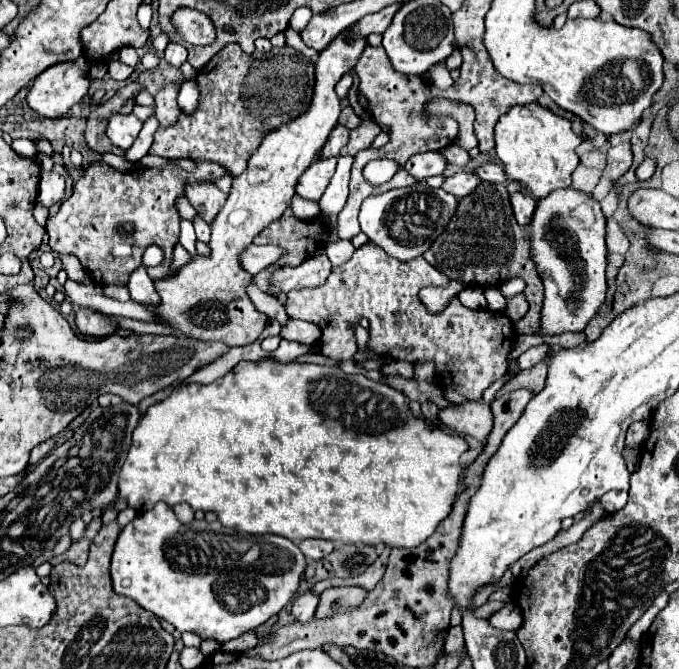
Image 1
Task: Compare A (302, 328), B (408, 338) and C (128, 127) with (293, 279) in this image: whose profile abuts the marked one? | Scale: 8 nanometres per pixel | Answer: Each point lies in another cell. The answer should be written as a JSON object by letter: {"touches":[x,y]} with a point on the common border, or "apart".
{"A":"apart","B":{"touches":[310,288]},"C":"apart"}

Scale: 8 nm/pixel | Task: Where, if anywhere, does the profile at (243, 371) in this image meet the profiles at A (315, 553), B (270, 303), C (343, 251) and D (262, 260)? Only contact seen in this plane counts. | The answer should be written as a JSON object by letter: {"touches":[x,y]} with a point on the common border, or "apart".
{"A":{"touches":[318,538]},"B":"apart","C":"apart","D":"apart"}

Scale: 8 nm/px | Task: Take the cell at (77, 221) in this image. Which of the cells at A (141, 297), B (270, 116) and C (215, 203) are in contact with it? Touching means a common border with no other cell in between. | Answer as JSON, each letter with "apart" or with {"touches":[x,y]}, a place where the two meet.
{"A":{"touches":[130,276]},"B":{"touches":[215,162]},"C":{"touches":[196,184]}}

